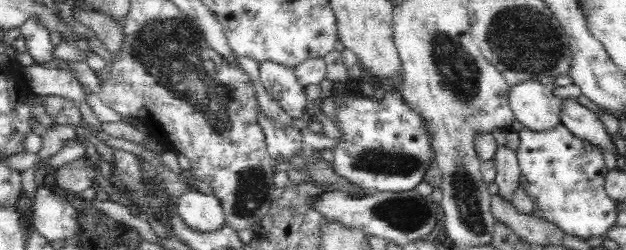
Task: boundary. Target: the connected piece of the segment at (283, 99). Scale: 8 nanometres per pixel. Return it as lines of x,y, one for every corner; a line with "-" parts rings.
269,59
260,61
258,67
262,84
278,100
280,107
293,117
302,115
307,104
305,87
298,82
294,69

